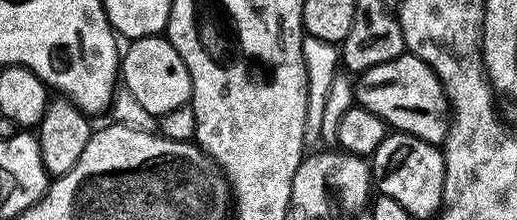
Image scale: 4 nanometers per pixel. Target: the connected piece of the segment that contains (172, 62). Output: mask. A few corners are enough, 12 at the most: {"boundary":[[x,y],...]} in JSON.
{"boundary":[[169,36],[130,41],[125,92],[152,119],[194,99]]}

